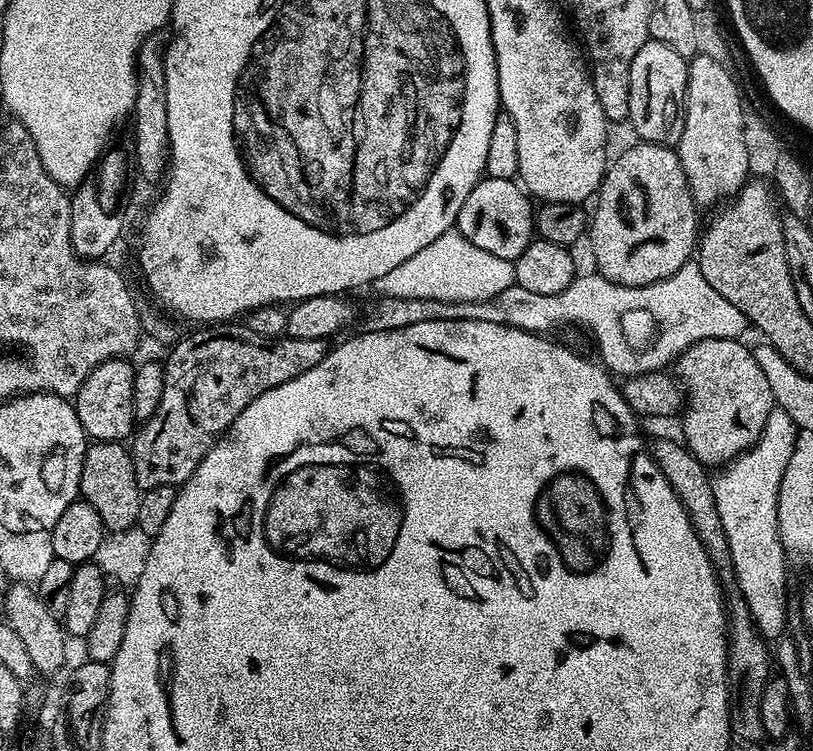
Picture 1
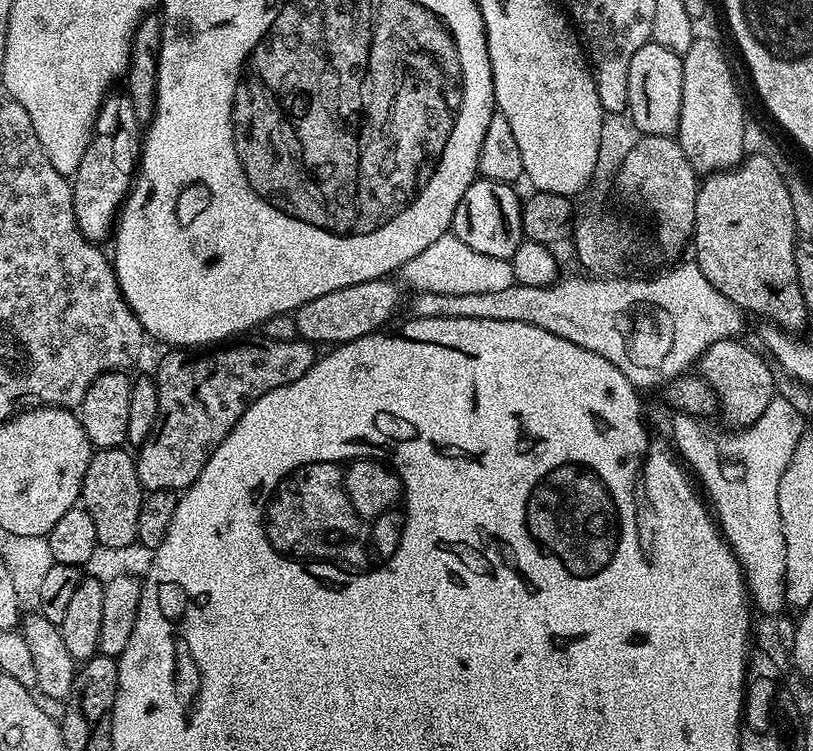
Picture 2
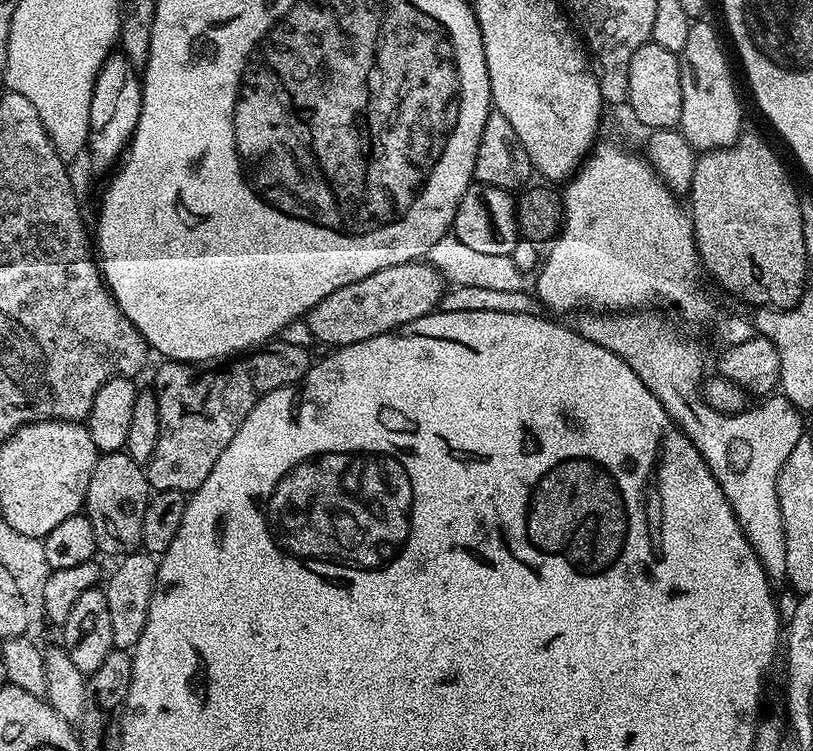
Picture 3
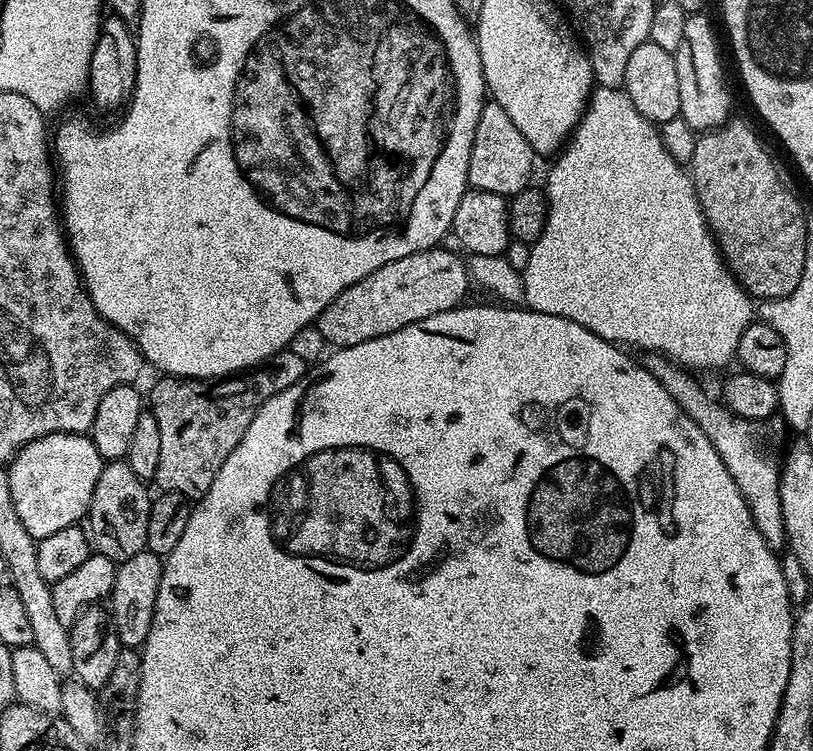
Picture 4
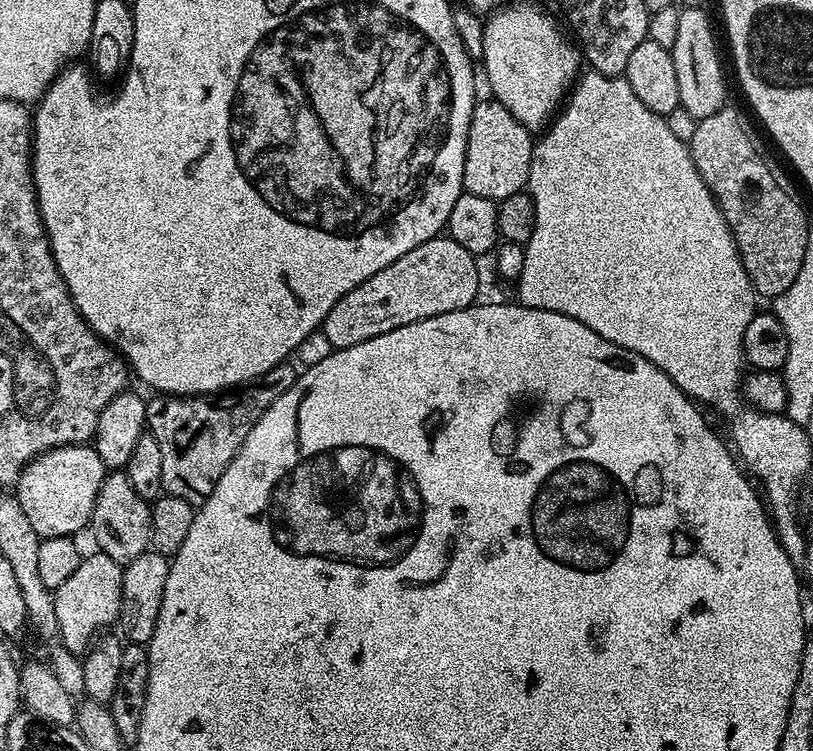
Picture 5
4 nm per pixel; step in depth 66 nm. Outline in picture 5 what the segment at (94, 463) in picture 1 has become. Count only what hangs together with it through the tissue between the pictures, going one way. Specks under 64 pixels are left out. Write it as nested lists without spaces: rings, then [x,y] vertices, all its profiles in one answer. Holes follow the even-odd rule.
[[[112,470],[105,475],[94,502],[90,533],[96,539],[95,547],[105,552],[114,562],[128,565],[132,559],[149,551],[151,542],[152,509],[149,501],[138,498],[134,486],[130,486],[127,471]]]

